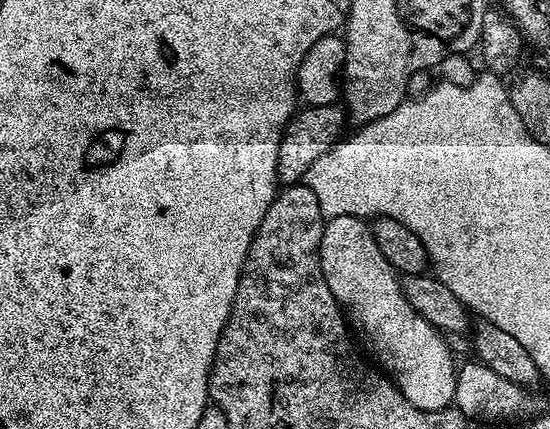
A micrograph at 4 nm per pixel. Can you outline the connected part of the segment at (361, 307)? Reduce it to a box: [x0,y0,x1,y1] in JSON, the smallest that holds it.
[321,215,457,409]

